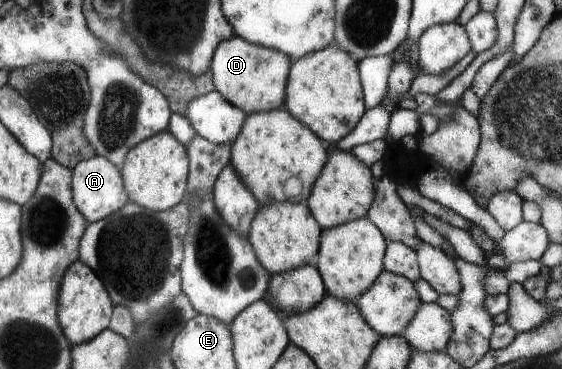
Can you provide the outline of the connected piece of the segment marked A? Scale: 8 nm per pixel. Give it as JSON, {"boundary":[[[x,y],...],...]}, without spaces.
{"boundary":[[[98,155],[79,162],[72,170],[74,173],[72,179],[74,206],[80,214],[83,214],[88,224],[114,214],[129,202],[127,192],[124,190],[121,170],[121,166],[112,164]]]}

